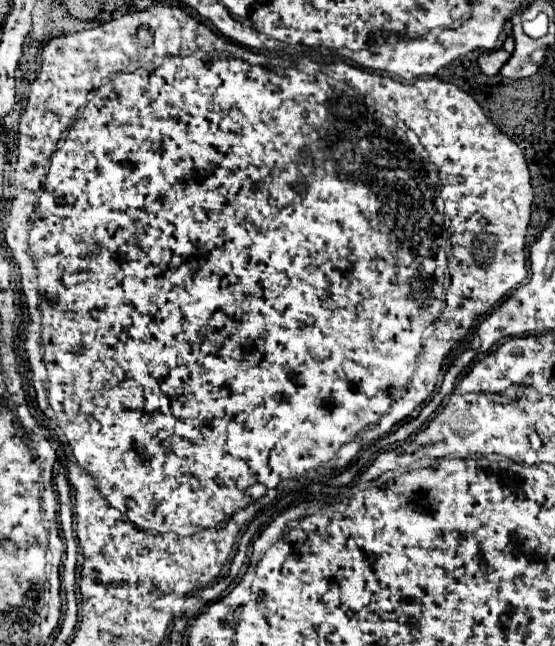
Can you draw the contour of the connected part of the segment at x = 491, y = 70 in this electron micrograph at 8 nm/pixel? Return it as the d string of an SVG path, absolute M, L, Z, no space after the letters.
M492 50L492 52L484 52L480 58L478 58L478 66L482 70L482 74L486 76L494 76L498 74L498 70L506 64L506 60L510 58L510 54L506 50Z

